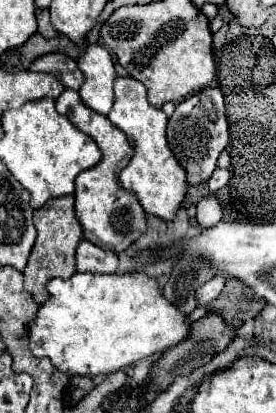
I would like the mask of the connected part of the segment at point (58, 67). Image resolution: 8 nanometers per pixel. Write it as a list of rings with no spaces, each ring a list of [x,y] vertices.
[[[51,52],[51,54],[37,58],[29,70],[31,72],[51,72],[59,78],[59,82],[63,82],[65,88],[71,88],[71,90],[79,90],[85,80],[77,62],[61,52]]]

